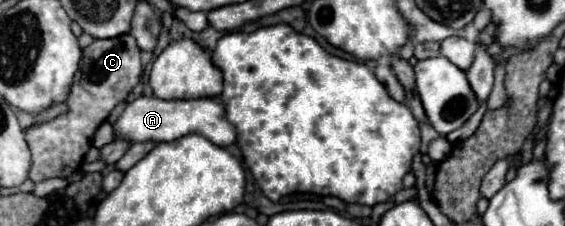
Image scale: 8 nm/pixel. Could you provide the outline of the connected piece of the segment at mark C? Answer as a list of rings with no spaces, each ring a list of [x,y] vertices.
[[[129,33],[113,39],[95,39],[89,47],[83,49],[81,67],[75,73],[75,81],[67,97],[69,113],[59,115],[51,123],[35,125],[25,131],[25,139],[31,149],[31,169],[29,169],[31,181],[69,177],[79,169],[83,155],[91,147],[91,139],[97,127],[109,117],[109,113],[117,103],[127,99],[131,89],[139,83],[139,77],[143,73],[139,55],[141,49],[137,47],[137,41]]]

